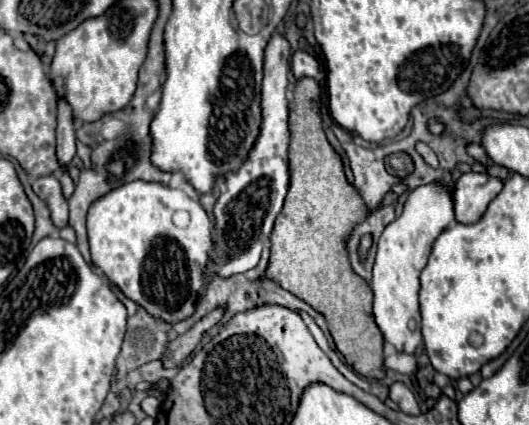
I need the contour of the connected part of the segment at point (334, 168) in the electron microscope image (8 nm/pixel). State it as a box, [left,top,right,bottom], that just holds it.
[267,77,385,379]

